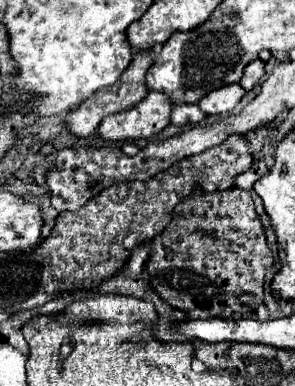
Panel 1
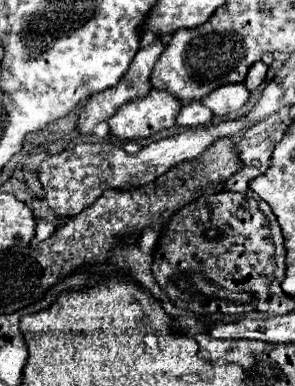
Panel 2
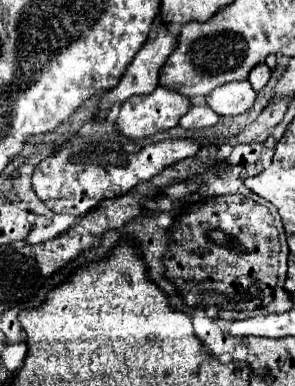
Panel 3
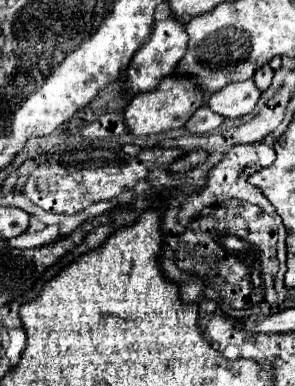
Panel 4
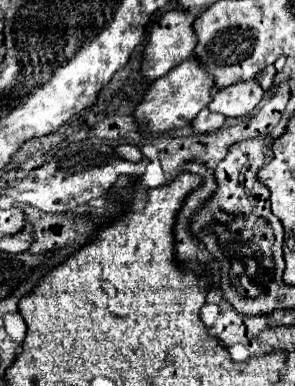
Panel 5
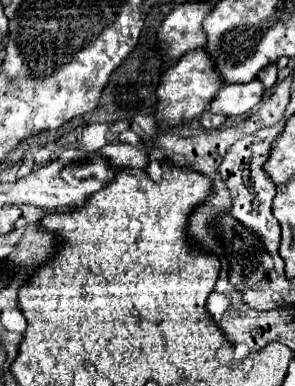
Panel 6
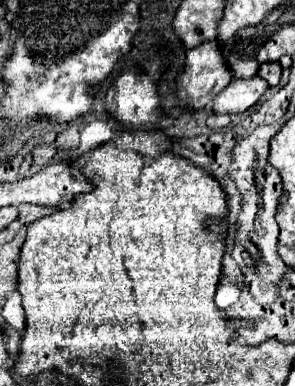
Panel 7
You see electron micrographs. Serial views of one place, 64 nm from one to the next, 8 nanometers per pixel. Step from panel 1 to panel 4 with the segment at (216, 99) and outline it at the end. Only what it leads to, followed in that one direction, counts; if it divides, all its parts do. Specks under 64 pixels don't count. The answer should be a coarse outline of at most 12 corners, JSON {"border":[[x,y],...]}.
{"border":[[252,80],[228,84],[208,98],[224,118],[252,112],[260,90]]}

